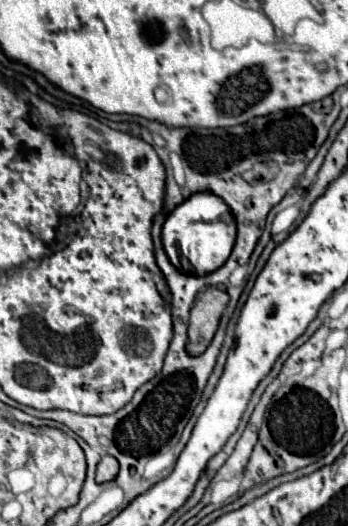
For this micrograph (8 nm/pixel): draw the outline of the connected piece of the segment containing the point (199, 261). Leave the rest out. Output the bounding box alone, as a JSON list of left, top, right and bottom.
[162,191,236,275]

